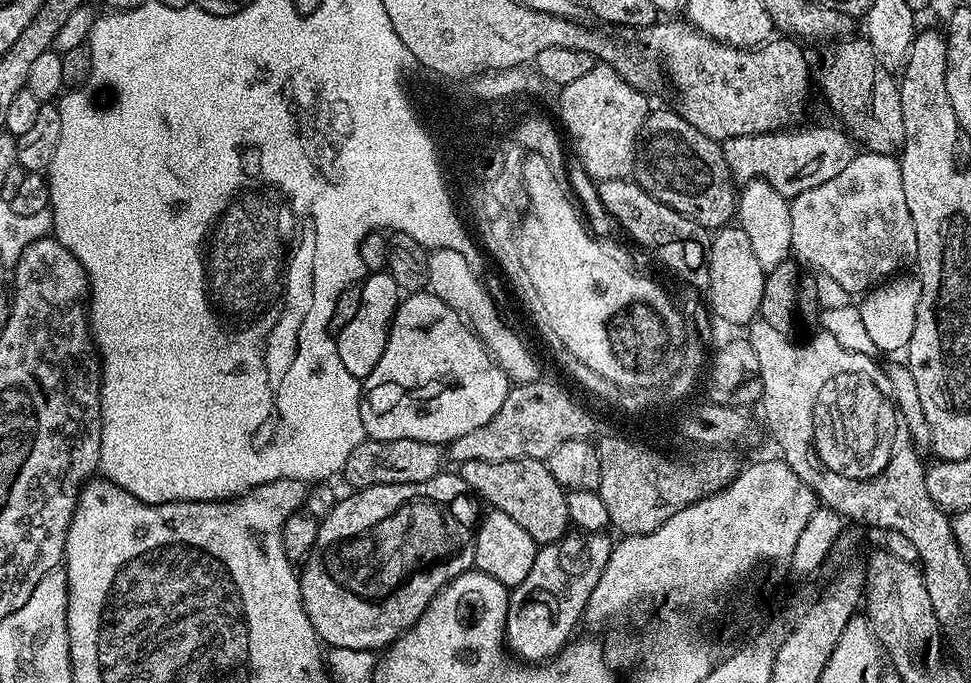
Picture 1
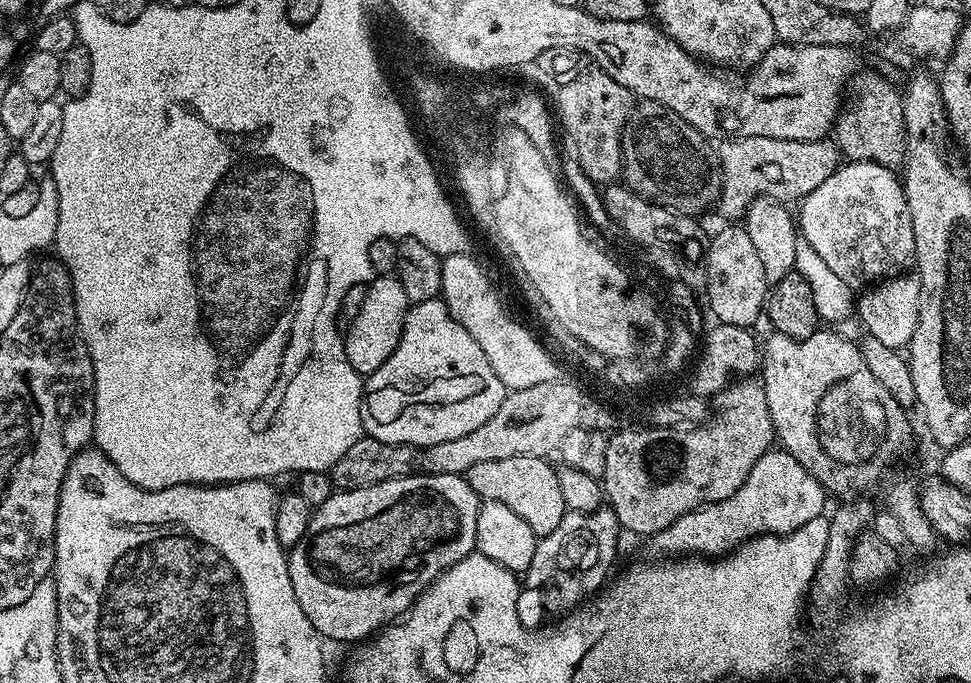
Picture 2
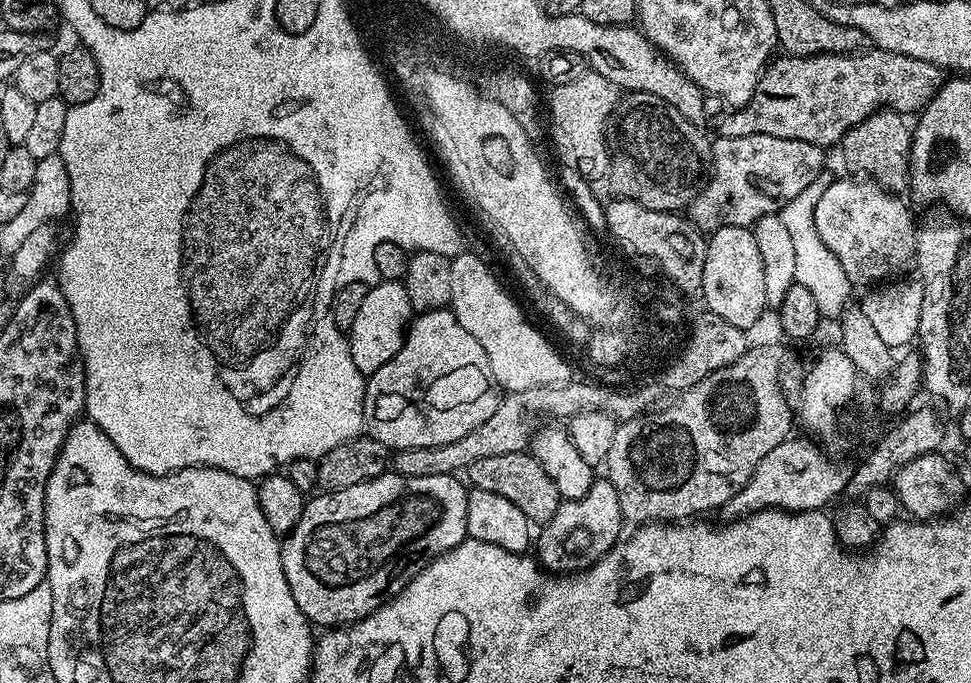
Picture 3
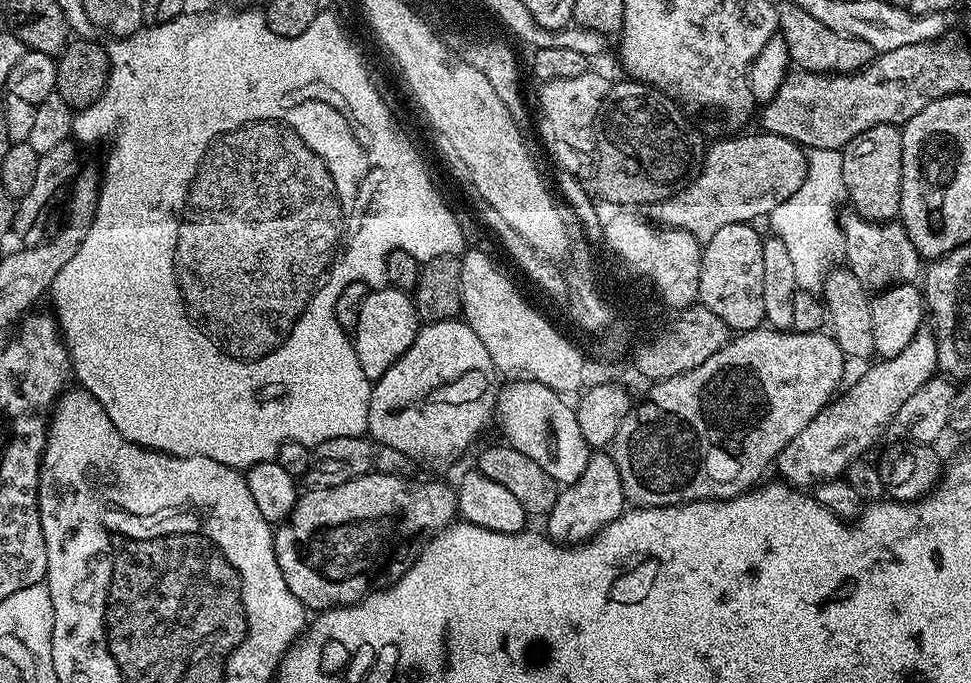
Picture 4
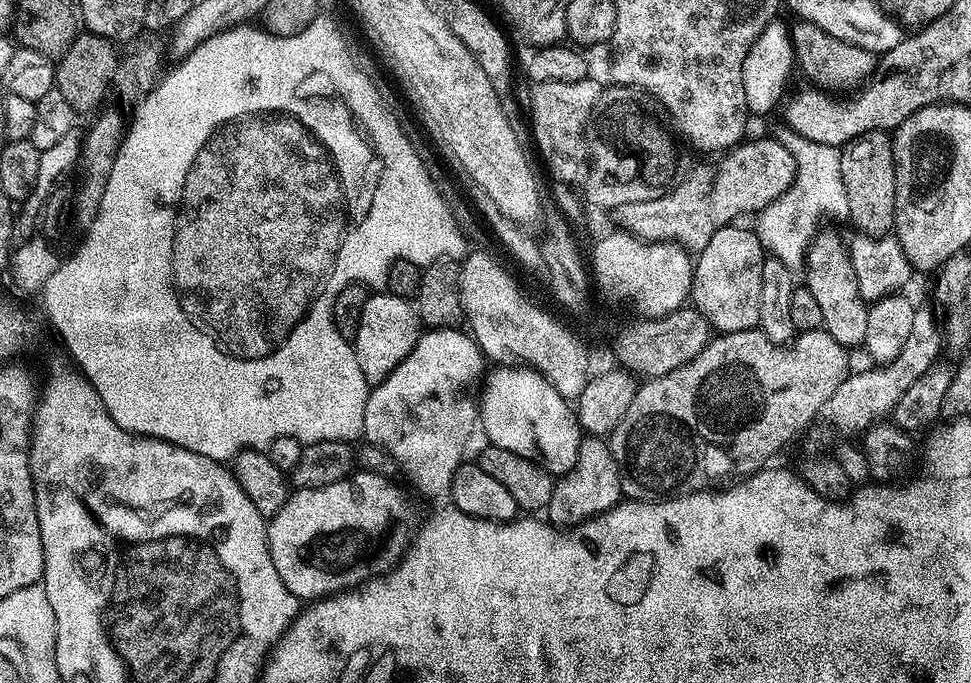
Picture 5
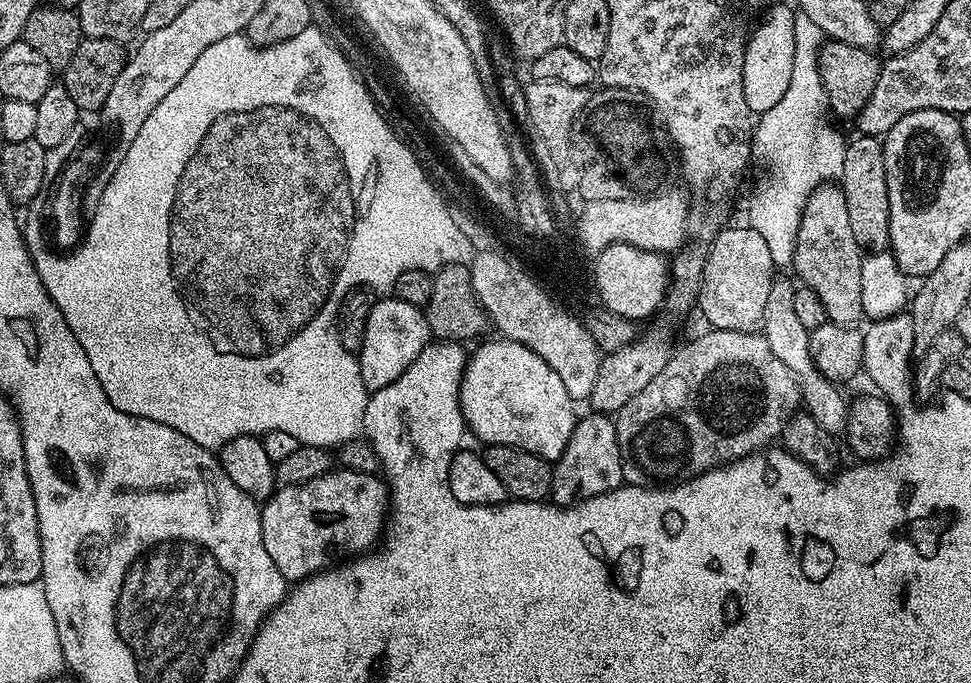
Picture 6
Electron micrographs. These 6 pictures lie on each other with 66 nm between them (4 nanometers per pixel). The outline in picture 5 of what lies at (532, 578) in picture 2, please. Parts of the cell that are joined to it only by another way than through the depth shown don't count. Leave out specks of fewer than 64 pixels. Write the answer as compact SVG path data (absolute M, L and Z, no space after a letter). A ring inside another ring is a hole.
M588 434L581 439L578 456L572 469L553 483L546 519L548 523L557 526L583 524L597 513L605 512L619 504L621 499L620 467L614 458L609 441Z

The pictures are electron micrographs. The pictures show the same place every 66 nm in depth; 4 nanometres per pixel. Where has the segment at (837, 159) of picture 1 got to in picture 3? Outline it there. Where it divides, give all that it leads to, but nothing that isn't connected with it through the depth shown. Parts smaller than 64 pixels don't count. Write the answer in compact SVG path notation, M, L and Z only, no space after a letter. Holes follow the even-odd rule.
M750 134L749 136L721 136L712 140L712 175L707 177L690 205L690 219L701 232L711 234L726 226L752 228L764 216L779 213L806 186L821 179L824 172L825 149L801 140L774 138L770 134Z

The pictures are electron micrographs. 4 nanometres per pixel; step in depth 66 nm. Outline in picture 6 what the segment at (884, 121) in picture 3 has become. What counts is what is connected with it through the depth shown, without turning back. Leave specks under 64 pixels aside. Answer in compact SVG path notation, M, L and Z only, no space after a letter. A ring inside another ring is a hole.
M860 134L857 137L857 140L849 139L844 145L846 158L842 158L842 174L838 187L846 198L846 214L850 217L850 230L854 234L854 242L858 242L862 250L873 253L887 247L890 228L884 145L874 136Z

